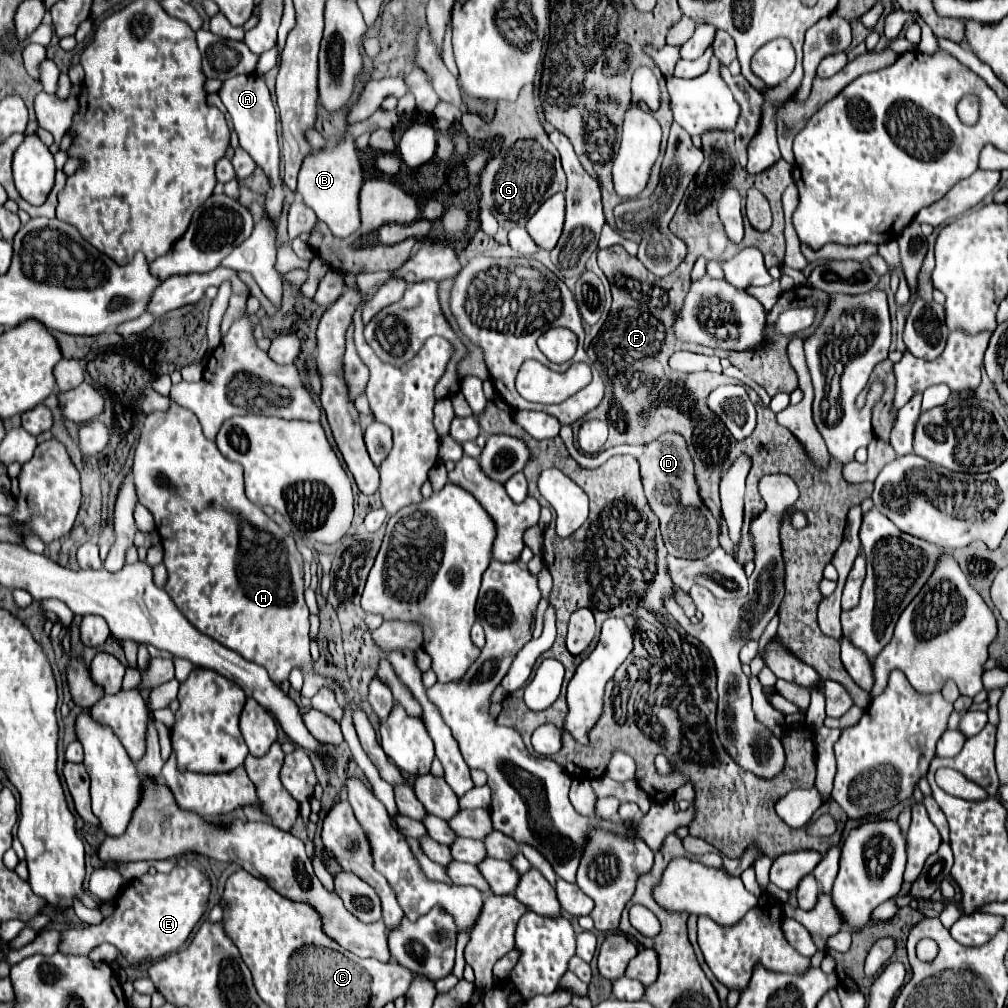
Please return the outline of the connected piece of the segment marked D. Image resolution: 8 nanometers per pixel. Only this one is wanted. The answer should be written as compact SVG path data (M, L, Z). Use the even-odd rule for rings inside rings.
M663 433L647 445L623 445L619 449L619 453L635 455L635 459L641 465L643 487L645 487L651 509L657 513L657 517L661 521L661 533L663 533L665 547L667 547L669 555L679 557L679 559L705 559L711 551L715 551L719 547L719 521L713 517L713 513L709 511L709 507L703 503L703 499L699 495L695 463L689 455L687 441L683 435L679 437L679 433Z

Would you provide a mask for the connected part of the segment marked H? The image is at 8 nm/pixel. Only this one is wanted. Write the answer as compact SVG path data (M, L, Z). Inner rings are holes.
M171 403L167 413L155 411L147 415L135 449L133 483L139 501L153 513L157 531L163 539L163 561L169 571L165 591L189 623L195 625L197 617L197 629L203 635L233 649L247 661L263 665L277 683L285 681L293 667L303 667L305 683L301 696L312 698L317 689L329 687L335 691L339 705L345 707L345 695L339 685L333 679L319 677L311 671L309 609L303 599L303 559L295 541L247 499L243 489L243 467L227 461L219 453L215 441L209 441L203 435L195 413Z

